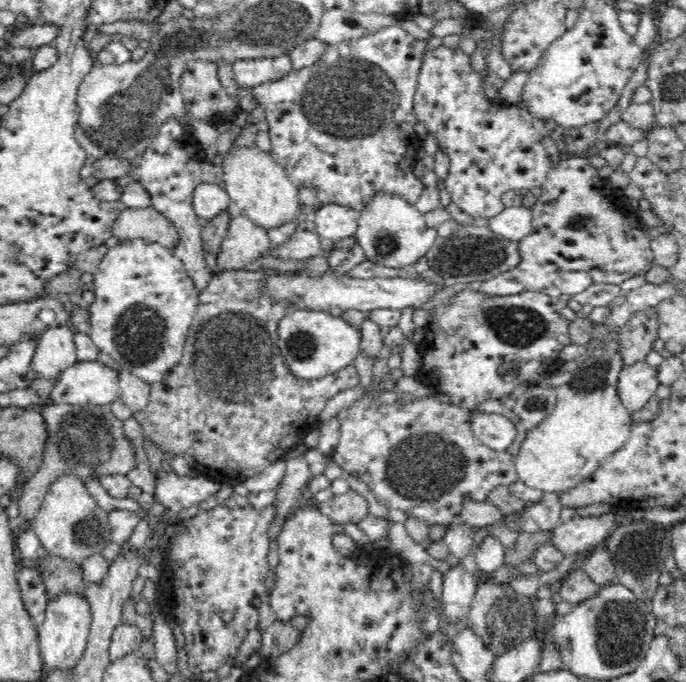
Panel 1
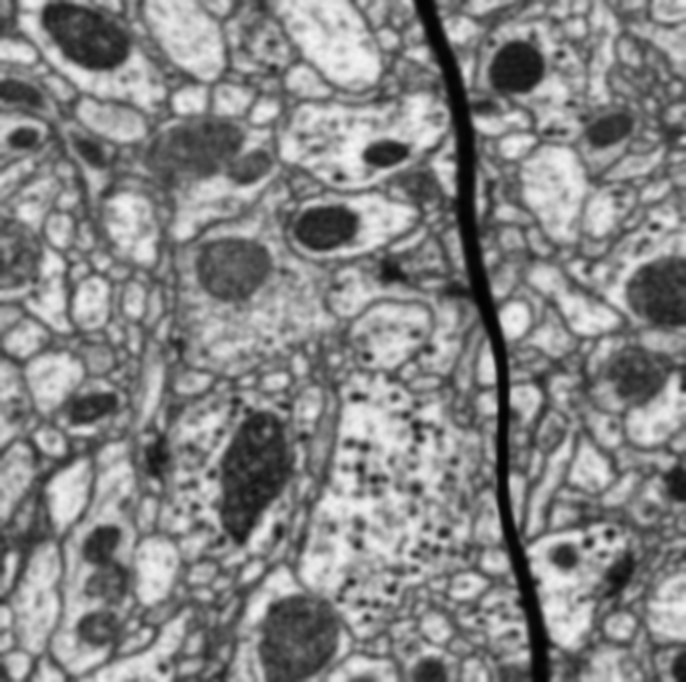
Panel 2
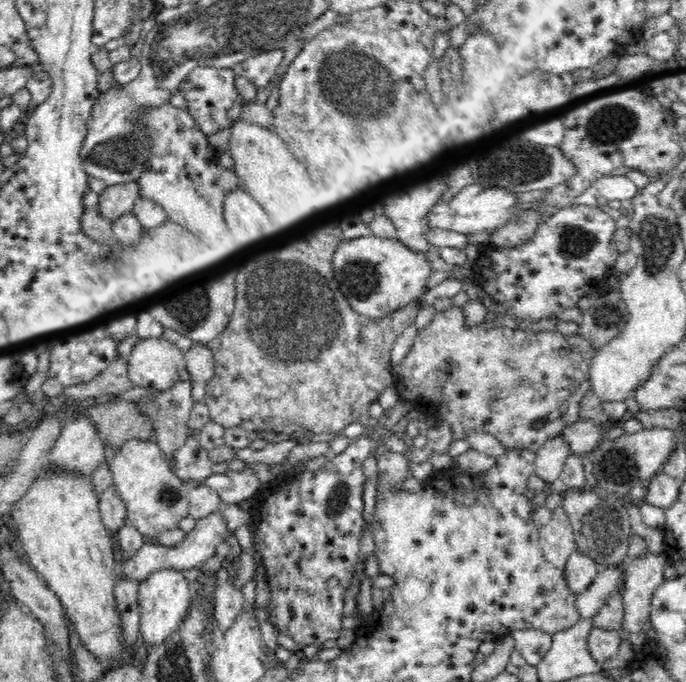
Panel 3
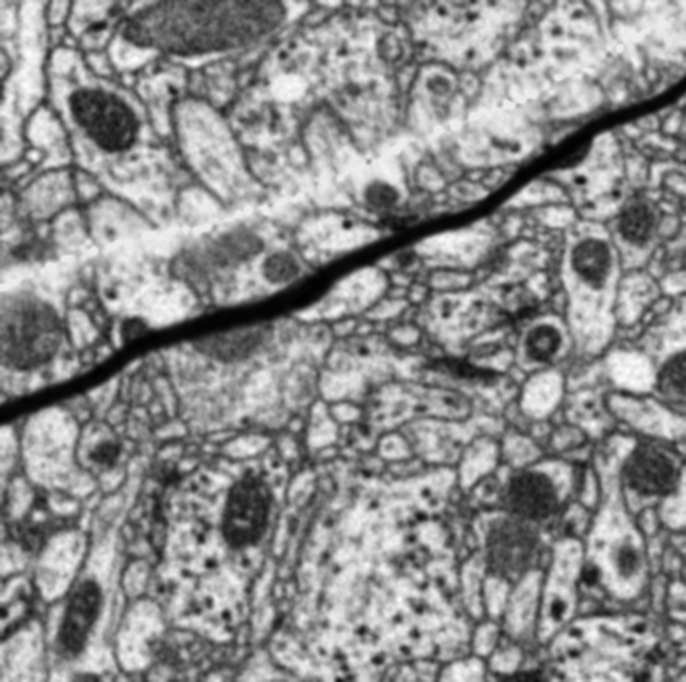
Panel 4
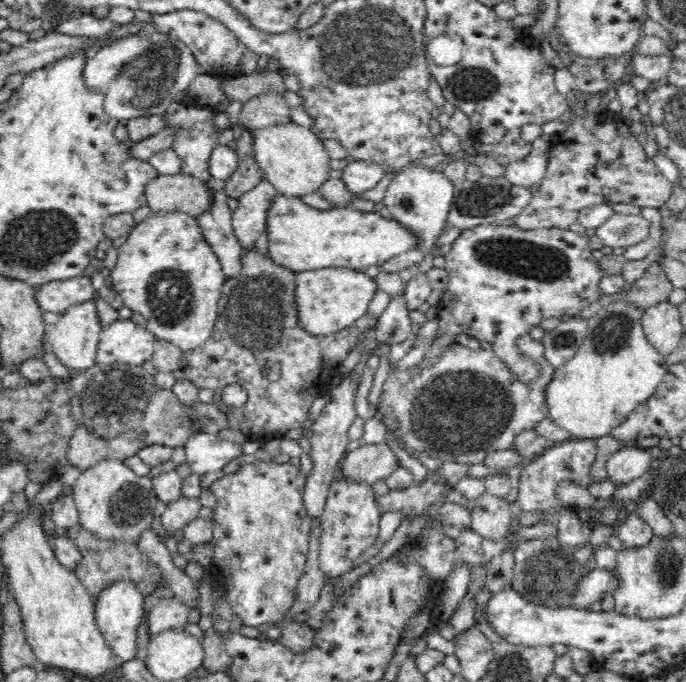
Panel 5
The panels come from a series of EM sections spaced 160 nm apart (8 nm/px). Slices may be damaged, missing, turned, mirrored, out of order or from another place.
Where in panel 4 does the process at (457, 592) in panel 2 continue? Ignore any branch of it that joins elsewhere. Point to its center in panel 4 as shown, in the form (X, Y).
(462, 681)

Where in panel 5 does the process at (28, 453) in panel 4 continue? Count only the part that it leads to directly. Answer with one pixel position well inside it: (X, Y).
(112, 503)

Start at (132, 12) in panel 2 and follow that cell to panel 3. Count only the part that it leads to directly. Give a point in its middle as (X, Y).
(212, 99)

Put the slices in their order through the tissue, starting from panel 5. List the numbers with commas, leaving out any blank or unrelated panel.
5, 1, 3, 4, 2

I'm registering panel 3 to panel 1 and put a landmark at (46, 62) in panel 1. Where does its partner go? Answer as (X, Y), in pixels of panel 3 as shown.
(53, 94)

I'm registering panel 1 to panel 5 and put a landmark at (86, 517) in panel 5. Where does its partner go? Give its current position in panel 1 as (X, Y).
(47, 552)

